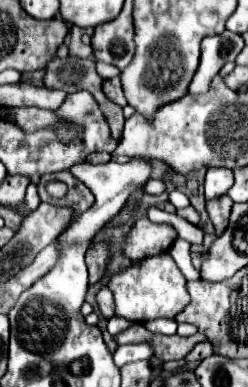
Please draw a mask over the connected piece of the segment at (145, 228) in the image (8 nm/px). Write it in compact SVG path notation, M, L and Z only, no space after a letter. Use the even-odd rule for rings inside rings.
M142 216L128 234L124 252L130 260L140 262L148 256L168 252L168 248L176 238L178 234L170 224L154 224L146 216Z

